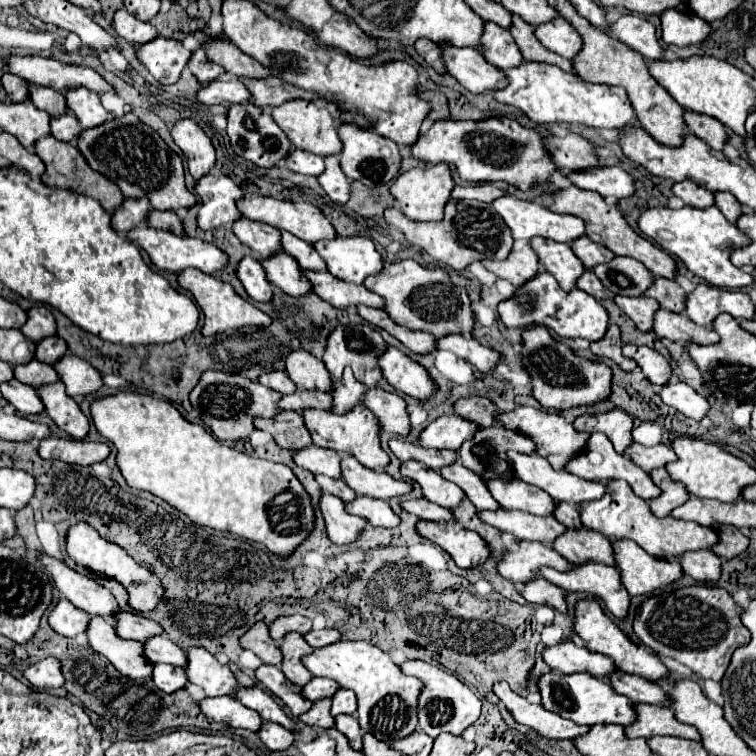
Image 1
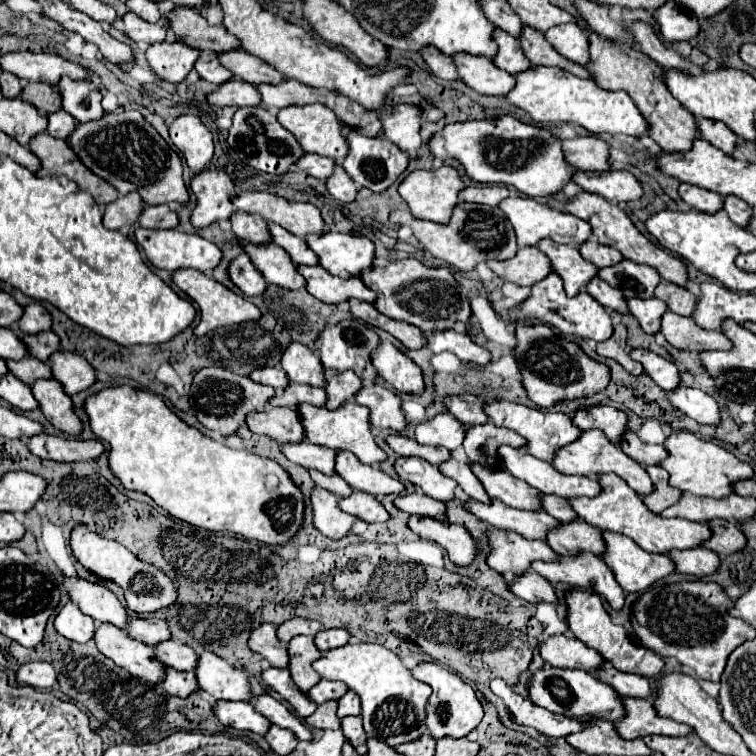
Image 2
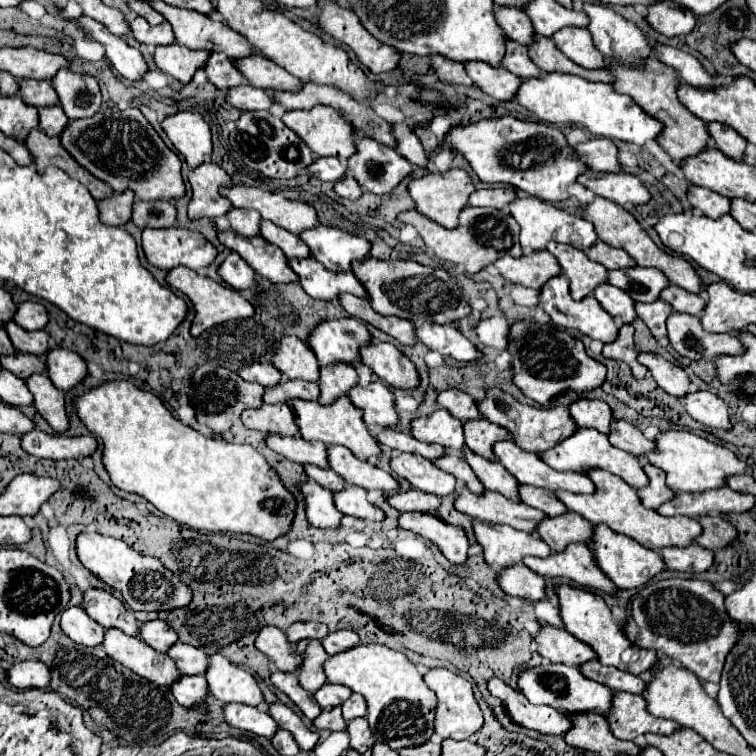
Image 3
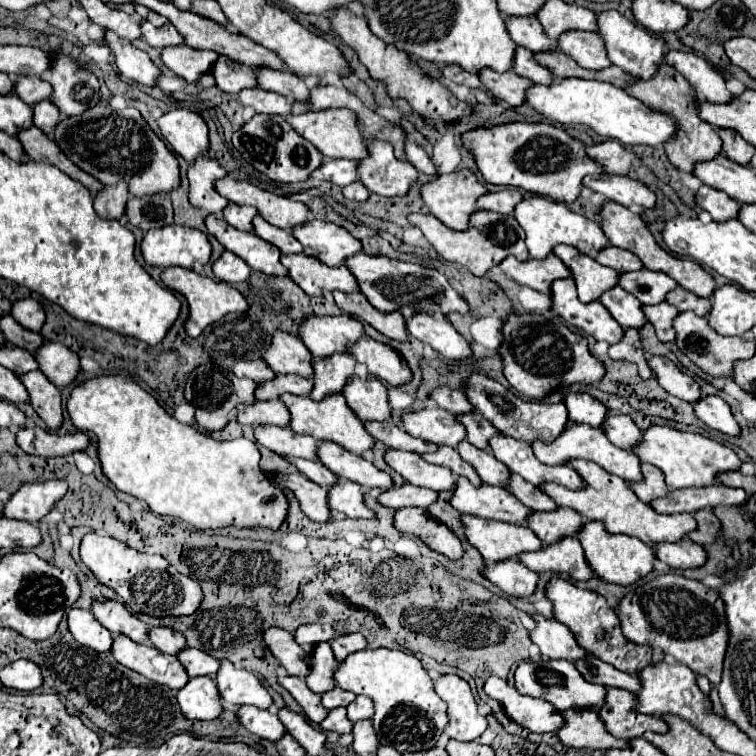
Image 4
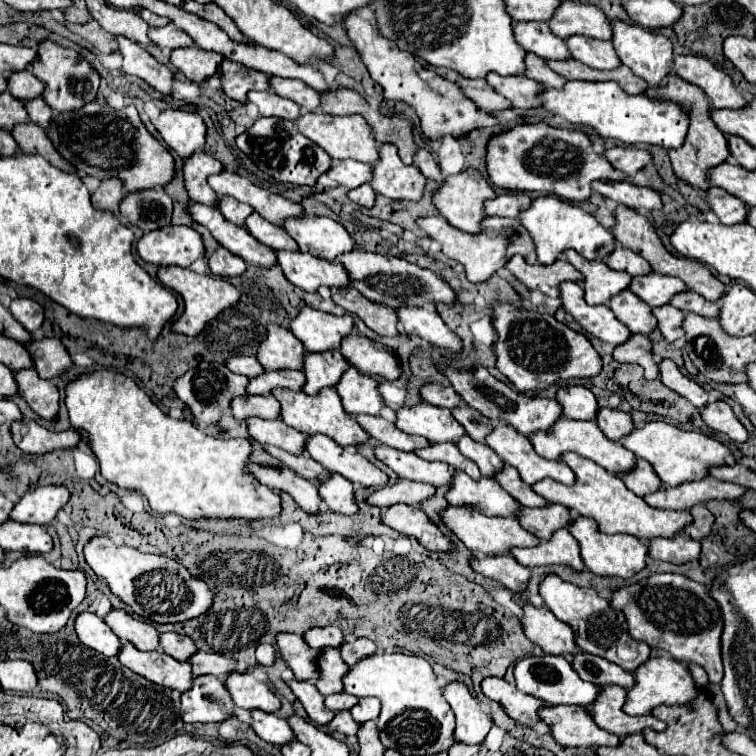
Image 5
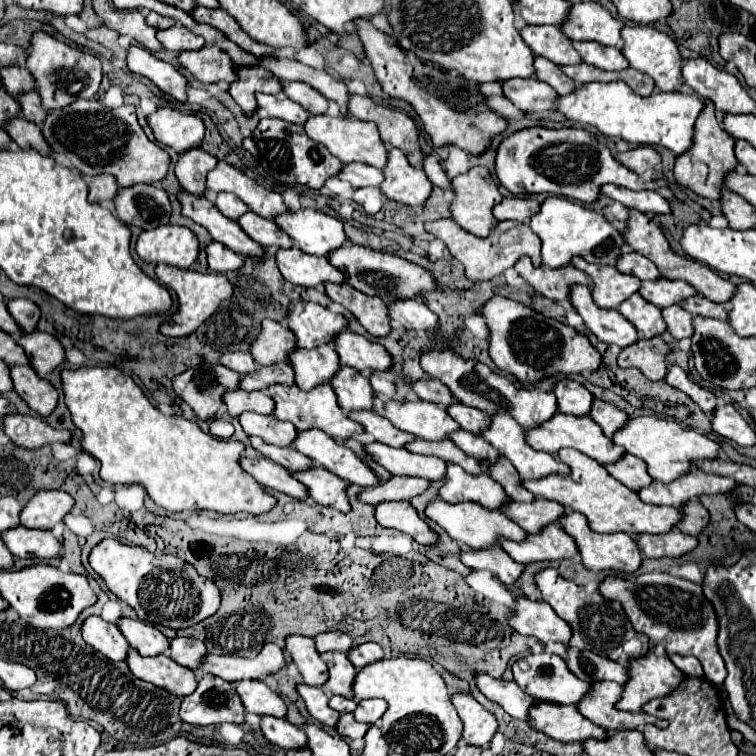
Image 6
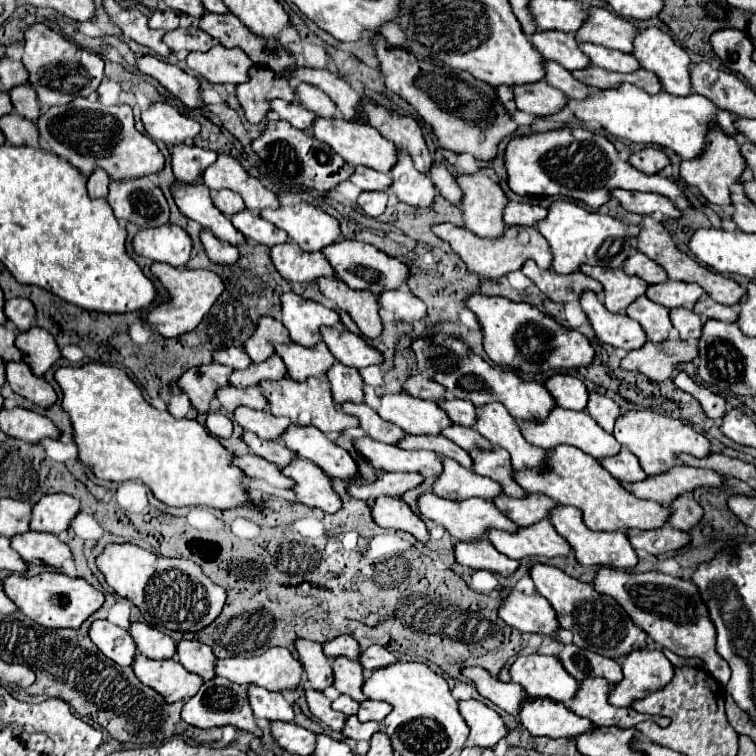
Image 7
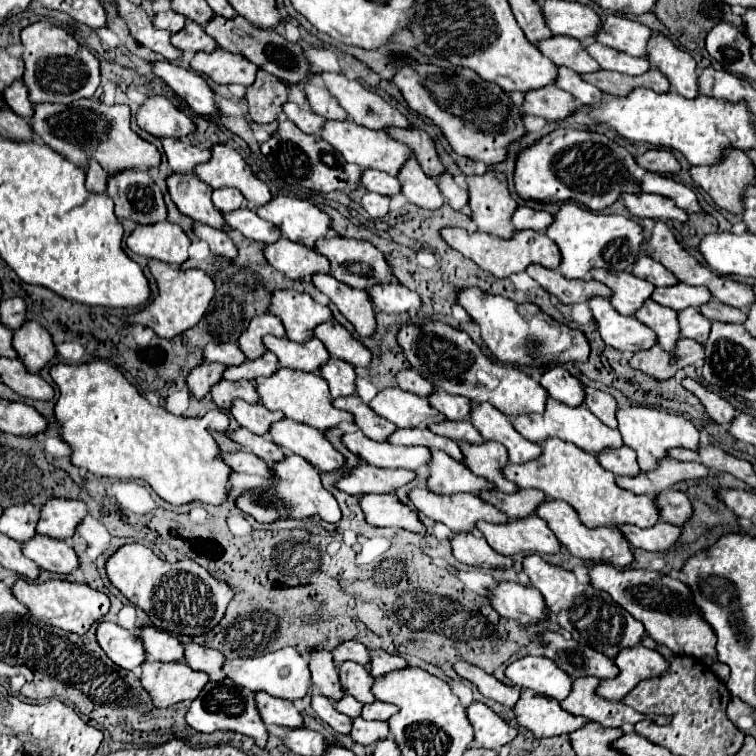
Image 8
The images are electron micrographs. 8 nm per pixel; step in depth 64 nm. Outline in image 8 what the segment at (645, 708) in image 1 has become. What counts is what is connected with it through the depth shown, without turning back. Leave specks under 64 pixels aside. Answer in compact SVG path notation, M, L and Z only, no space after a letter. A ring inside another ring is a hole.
M576 678L570 698L562 700L562 708L570 710L574 716L584 716L586 720L598 722L602 726L616 726L616 728L632 728L640 720L652 720L658 725L667 725L672 717L666 715L646 715L636 712L634 708L622 702L606 702L606 698L596 694L600 686L600 678Z

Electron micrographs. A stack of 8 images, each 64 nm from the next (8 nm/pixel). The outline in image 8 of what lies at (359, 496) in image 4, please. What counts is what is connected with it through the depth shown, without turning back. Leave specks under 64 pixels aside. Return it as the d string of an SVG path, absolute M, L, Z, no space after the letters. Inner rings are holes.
M286 452L286 458L282 462L276 462L272 468L274 468L274 474L278 474L278 482L272 484L268 492L256 490L256 492L246 492L244 496L240 496L236 502L240 510L254 516L258 522L272 522L272 520L278 520L284 516L308 518L314 514L326 522L340 520L340 506L338 506L336 498L322 486L320 470L316 470L310 462L306 462L298 454Z

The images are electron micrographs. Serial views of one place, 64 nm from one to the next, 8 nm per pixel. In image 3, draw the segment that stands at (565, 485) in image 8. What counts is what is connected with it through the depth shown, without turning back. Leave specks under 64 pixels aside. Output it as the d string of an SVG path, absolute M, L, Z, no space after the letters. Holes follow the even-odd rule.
M590 470L588 476L592 478L592 482L596 484L596 492L594 494L566 494L562 490L556 492L556 496L566 504L568 510L580 514L582 518L586 518L590 524L598 526L598 524L606 524L608 528L616 530L618 534L630 536L636 542L640 542L644 548L650 550L662 550L666 546L690 546L696 542L696 538L702 534L702 526L698 520L694 518L686 518L686 516L674 516L674 518L664 518L654 510L646 510L636 494L636 490L632 486L628 486L622 478L606 472L606 470Z

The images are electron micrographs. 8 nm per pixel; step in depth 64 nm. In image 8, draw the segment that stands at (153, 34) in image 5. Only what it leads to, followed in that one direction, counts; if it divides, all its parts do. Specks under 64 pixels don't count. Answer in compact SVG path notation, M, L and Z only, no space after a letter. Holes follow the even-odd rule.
M190 22L190 28L182 28L180 32L172 34L170 42L174 48L190 50L190 52L212 52L218 46L214 38L210 38L204 32L204 28L196 22Z

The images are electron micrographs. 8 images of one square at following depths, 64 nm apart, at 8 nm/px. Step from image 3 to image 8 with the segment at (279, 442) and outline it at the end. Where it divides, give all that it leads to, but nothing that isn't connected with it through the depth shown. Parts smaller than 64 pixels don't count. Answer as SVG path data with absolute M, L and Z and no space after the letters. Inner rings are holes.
M236 400L230 412L242 428L248 428L258 436L264 436L276 420L284 420L284 414L274 414L266 410L262 404L248 404L242 400Z

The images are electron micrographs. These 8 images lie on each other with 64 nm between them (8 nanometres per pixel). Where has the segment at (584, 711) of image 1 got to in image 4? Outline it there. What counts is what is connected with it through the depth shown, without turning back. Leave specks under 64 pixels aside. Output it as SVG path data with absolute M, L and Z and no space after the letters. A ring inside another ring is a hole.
M540 660L538 664L536 662L520 664L516 670L516 688L530 698L550 702L560 712L570 708L588 708L598 712L606 702L606 688L584 680L576 666L566 660Z

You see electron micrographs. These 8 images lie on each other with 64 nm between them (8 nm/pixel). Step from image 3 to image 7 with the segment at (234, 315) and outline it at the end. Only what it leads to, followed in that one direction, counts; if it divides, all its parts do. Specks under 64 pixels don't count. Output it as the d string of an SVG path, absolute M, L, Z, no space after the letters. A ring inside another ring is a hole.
M152 264L152 272L154 276L164 284L164 288L170 294L170 302L168 304L160 304L158 308L150 310L146 314L146 320L166 338L174 338L174 336L182 336L190 330L194 330L202 318L208 314L208 310L214 306L214 302L220 298L222 290L226 290L224 280L210 270L190 270L190 268L174 268L170 264Z

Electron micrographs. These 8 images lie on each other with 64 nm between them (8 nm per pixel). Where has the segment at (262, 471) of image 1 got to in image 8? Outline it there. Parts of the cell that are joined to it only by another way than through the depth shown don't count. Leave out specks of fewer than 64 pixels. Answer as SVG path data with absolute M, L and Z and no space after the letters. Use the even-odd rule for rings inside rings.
M102 360L56 364L50 376L60 388L54 412L62 424L64 442L74 448L74 466L100 478L140 478L172 506L194 500L214 506L226 502L232 468L222 460L216 440L198 418L180 418L152 406L118 368Z

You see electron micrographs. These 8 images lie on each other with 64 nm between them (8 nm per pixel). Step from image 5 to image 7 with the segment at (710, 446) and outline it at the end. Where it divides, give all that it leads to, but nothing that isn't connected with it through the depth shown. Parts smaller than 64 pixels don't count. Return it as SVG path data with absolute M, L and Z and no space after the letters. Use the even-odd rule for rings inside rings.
M642 410L642 412L628 412L618 418L614 426L614 438L628 448L634 456L638 456L642 470L648 476L656 474L666 474L678 464L680 454L690 454L696 458L704 458L710 454L710 440L702 436L700 432L694 432L694 428L682 420L666 418L662 414L656 414L652 410Z

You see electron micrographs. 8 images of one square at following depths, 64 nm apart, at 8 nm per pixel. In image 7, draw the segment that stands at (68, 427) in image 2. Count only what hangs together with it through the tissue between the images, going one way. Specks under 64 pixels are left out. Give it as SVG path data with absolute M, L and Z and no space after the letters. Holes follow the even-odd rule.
M6 362L6 380L16 394L40 408L50 408L56 402L54 388L44 378L32 374L26 362Z

